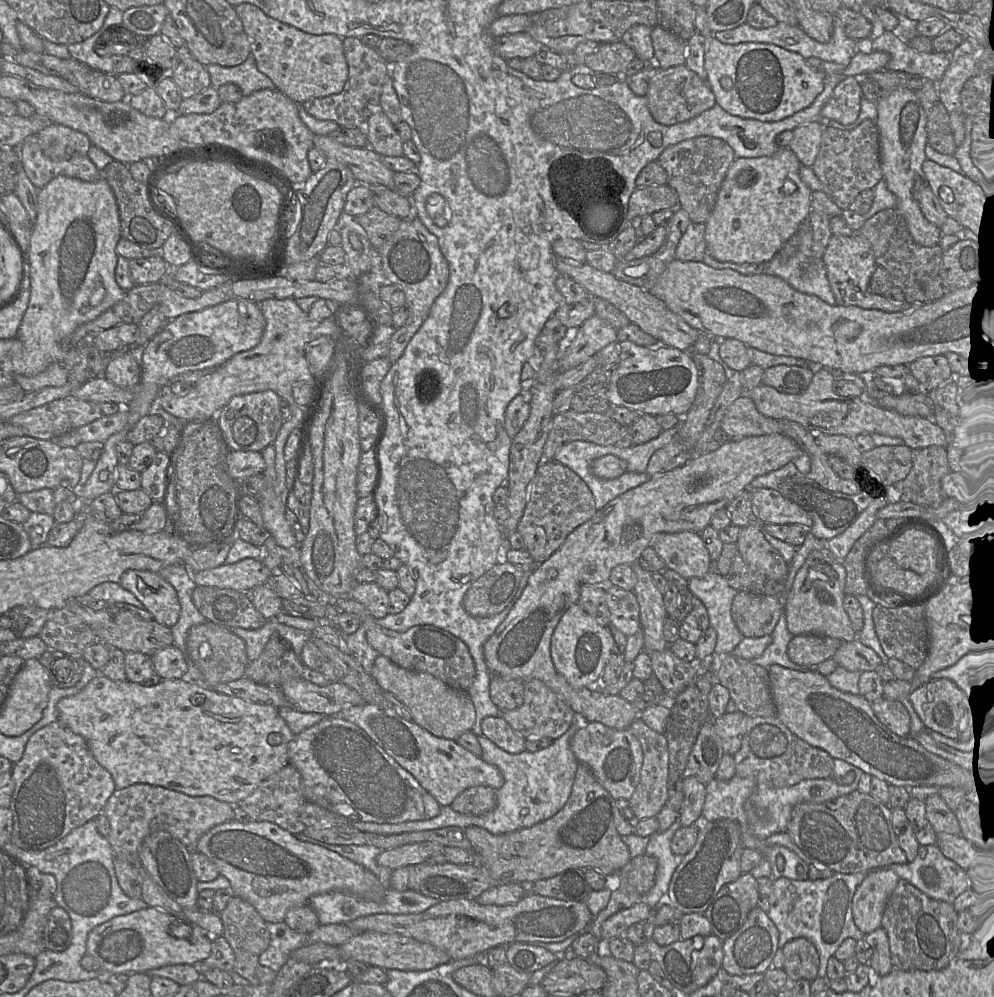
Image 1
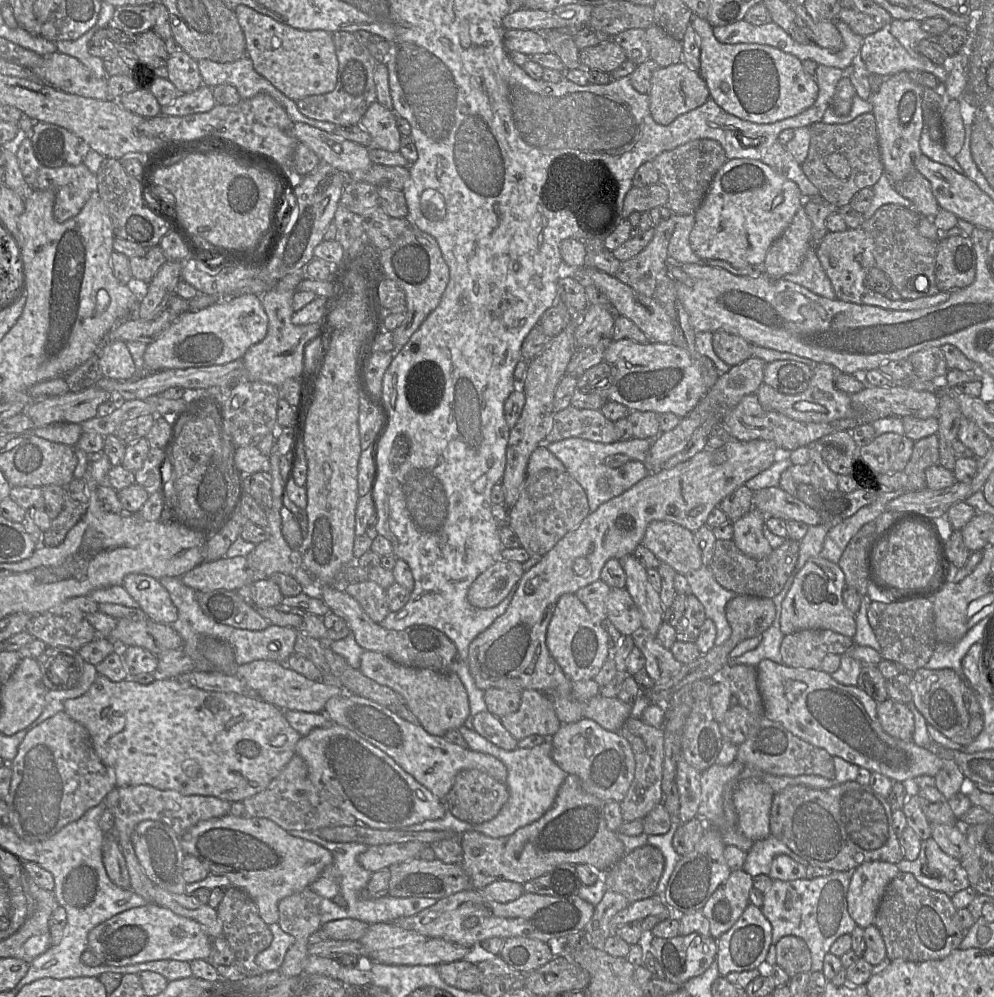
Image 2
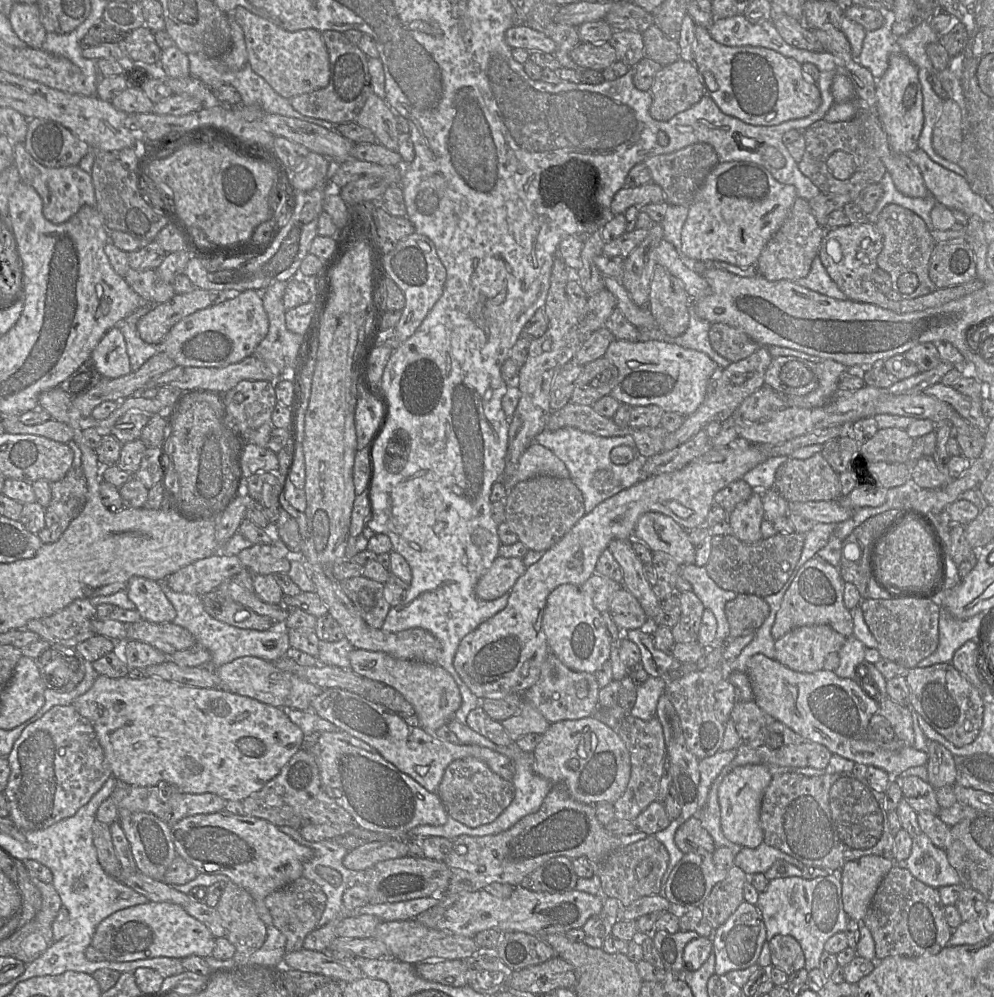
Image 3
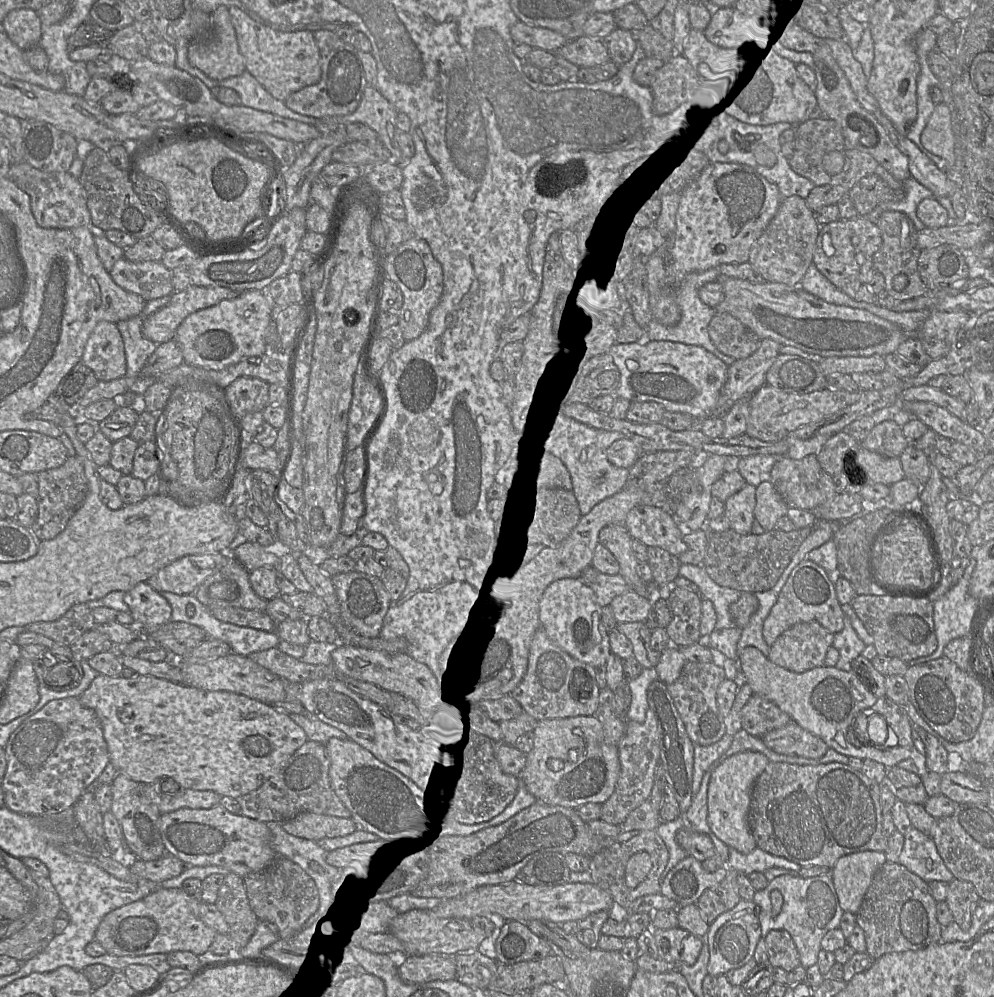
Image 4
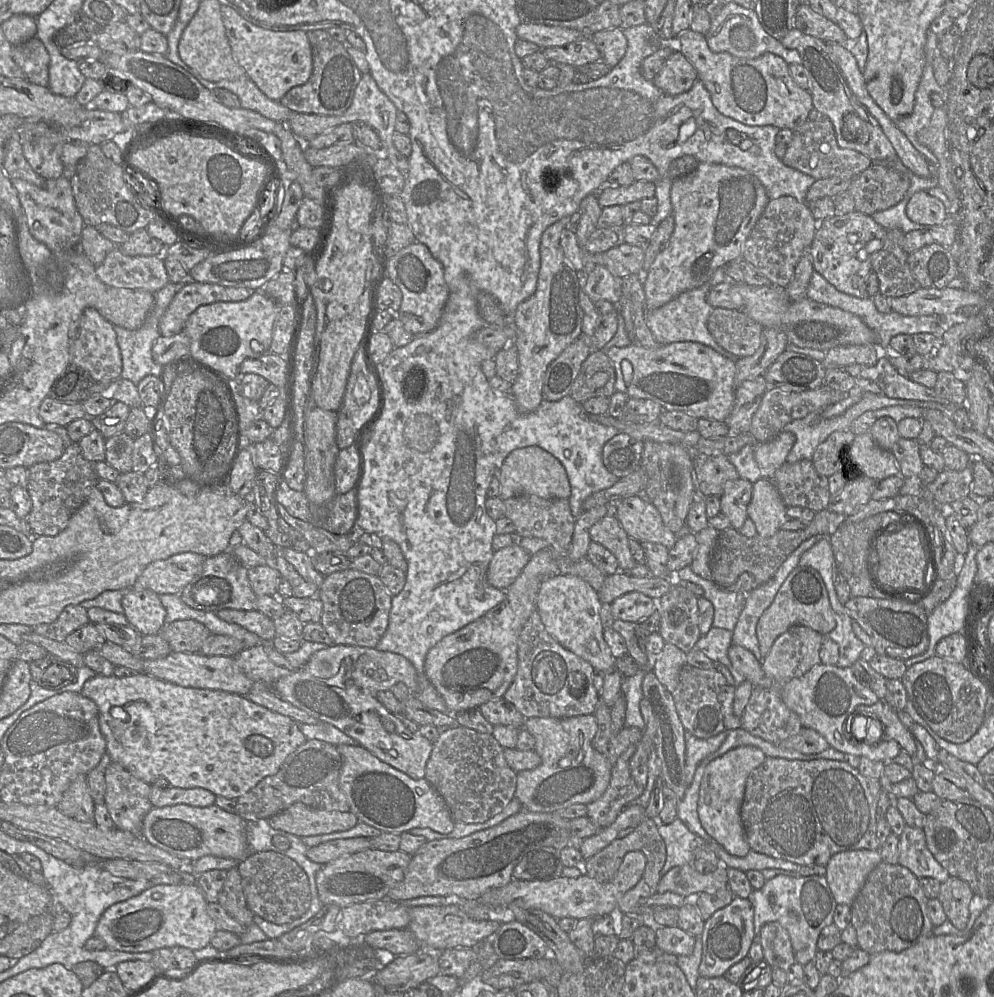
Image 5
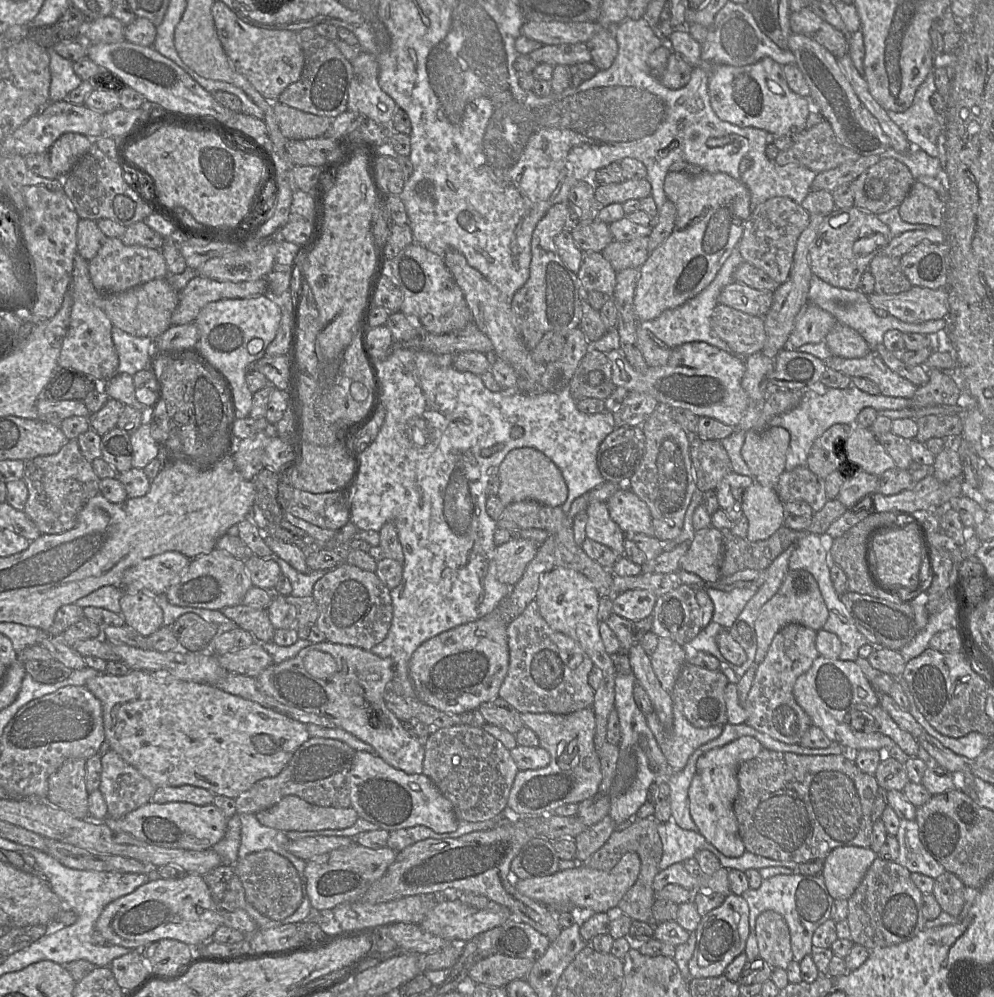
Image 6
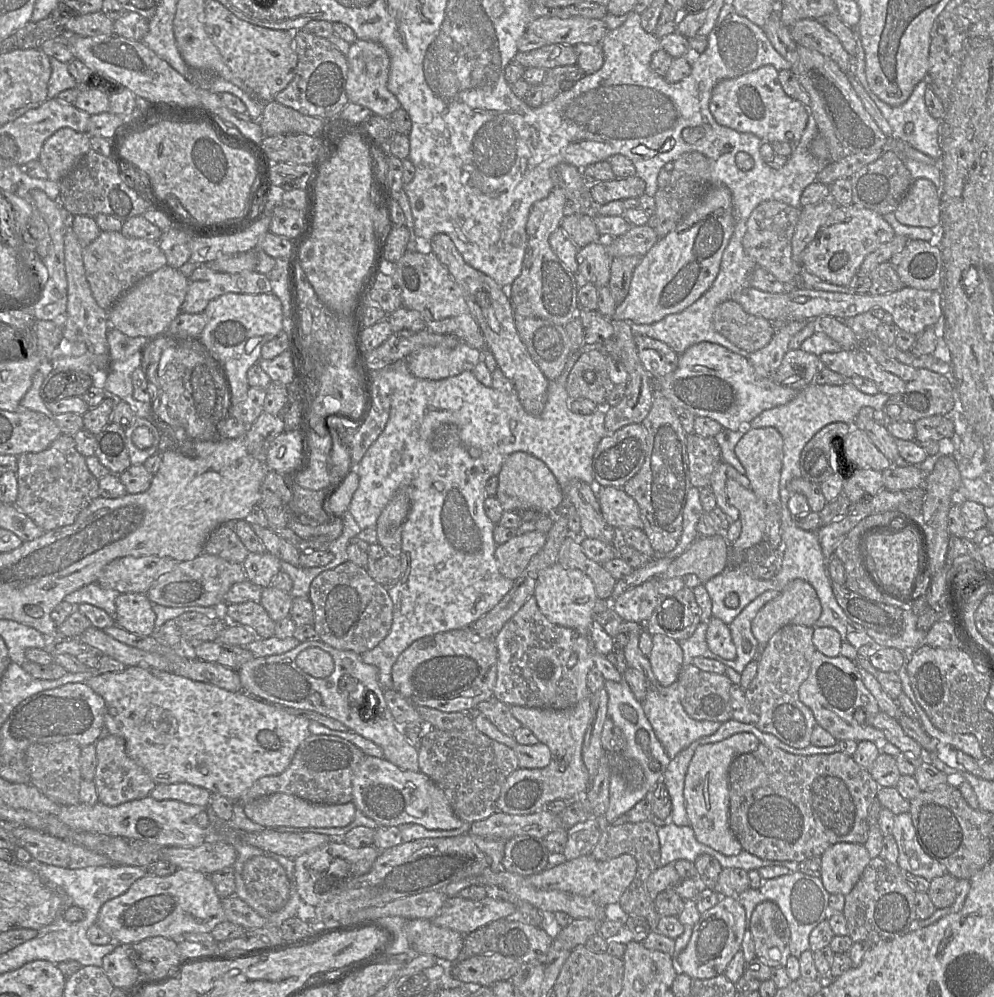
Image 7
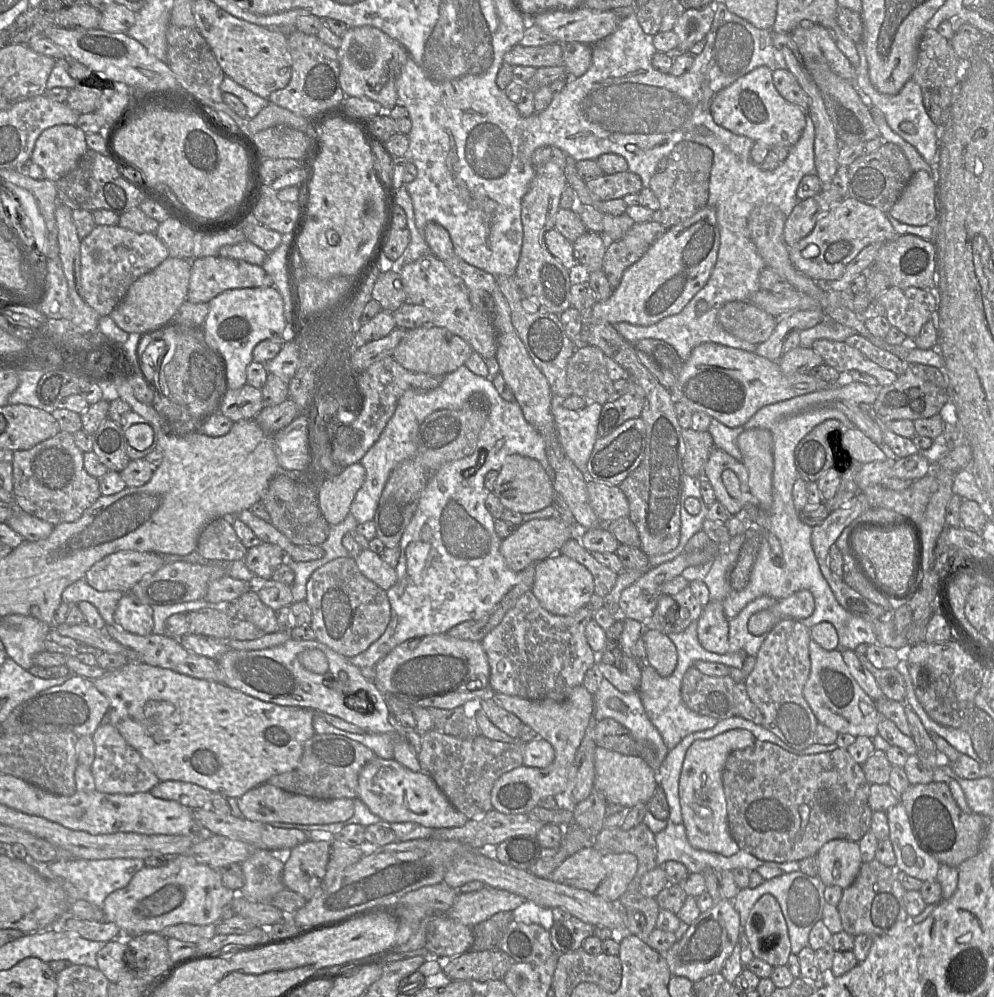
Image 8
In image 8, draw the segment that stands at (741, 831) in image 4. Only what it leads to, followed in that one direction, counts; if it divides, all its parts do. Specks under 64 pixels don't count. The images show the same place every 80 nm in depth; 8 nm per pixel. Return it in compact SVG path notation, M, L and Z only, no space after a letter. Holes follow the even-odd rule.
M732 729L709 739L694 741L688 748L679 779L679 799L682 823L690 845L699 850L719 853L725 857L740 848L730 834L722 773L728 755L755 742L754 735L745 729Z

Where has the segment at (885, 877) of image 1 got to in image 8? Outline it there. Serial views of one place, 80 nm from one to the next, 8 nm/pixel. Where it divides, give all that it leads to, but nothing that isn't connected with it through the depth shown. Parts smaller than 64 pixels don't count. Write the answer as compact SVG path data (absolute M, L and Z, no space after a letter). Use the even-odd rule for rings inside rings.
M847 839L828 841L817 852L816 858L821 882L842 889L853 884L863 864L858 842Z

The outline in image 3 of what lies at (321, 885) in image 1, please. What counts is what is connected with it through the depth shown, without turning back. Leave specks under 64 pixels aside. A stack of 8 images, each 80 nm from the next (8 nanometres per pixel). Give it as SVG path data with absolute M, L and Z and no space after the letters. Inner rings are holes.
M226 809L185 817L171 827L171 834L177 855L196 867L199 873L225 875L247 890L266 925L273 925L273 919L265 898L303 876L304 863L314 856L312 848L297 843L276 825L257 817L236 815Z

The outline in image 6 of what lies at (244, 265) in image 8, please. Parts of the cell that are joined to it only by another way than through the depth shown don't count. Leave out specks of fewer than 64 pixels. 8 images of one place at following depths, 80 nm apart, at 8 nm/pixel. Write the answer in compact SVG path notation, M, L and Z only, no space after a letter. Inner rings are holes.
M196 276L179 293L179 303L172 314L172 325L193 323L209 303L223 299L255 298L267 292L265 279L244 282L217 281Z

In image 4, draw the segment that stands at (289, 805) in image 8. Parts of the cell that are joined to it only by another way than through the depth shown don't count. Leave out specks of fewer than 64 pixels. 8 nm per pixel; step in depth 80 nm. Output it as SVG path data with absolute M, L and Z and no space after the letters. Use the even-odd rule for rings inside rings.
M303 812L282 823L283 829L294 836L318 841L323 838L345 836L358 830L352 818L340 818Z

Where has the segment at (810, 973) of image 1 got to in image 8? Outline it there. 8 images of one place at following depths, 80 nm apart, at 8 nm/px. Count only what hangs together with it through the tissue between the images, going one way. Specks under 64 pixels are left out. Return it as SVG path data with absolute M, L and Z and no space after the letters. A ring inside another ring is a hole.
M762 895L742 928L753 955L770 966L785 966L791 954L788 928L776 898Z

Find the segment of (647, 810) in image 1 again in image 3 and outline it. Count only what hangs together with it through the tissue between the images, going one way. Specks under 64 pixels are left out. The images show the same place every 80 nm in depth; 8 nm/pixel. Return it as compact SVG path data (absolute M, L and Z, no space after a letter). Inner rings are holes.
M629 713L622 718L617 733L629 751L631 774L625 792L613 803L615 820L634 821L649 804L657 800L659 782L666 764L664 736L656 716L650 720L641 720Z

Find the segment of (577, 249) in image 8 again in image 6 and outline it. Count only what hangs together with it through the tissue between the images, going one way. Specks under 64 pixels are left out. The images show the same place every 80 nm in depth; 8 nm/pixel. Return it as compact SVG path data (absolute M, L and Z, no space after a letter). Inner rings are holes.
M583 252L577 277L583 291L599 291L612 299L616 286L616 273L601 252Z

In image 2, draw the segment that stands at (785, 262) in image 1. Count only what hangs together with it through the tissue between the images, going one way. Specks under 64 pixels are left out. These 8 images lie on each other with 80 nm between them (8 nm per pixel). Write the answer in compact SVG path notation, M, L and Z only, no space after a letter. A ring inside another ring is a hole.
M814 243L807 251L799 270L796 273L785 275L783 279L795 282L830 300L837 299L831 281L817 256Z

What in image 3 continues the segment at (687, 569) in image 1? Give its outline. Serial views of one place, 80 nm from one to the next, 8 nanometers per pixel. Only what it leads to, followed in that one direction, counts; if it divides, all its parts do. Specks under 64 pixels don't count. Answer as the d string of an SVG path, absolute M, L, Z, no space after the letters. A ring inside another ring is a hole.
M647 512L636 523L633 540L638 540L654 551L665 552L680 565L695 563L695 549L689 531L673 518L659 512Z

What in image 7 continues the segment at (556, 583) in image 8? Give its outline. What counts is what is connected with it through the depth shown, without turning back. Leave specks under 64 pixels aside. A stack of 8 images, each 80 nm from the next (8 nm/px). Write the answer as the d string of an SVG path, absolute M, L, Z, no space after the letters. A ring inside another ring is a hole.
M559 563L541 570L536 581L534 597L541 613L553 624L571 628L590 640L593 607L597 600L594 583L584 572L564 568Z

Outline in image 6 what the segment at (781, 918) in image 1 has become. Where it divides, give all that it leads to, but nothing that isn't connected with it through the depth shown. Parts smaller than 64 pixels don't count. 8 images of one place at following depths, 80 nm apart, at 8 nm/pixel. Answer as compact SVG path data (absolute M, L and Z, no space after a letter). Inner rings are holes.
M777 875L763 879L758 889L748 889L741 895L749 905L749 932L755 932L757 917L764 911L779 913L786 921L791 939L793 960L800 962L806 955L811 955L814 948L812 936L815 930L831 919L834 899L830 896L821 876Z

